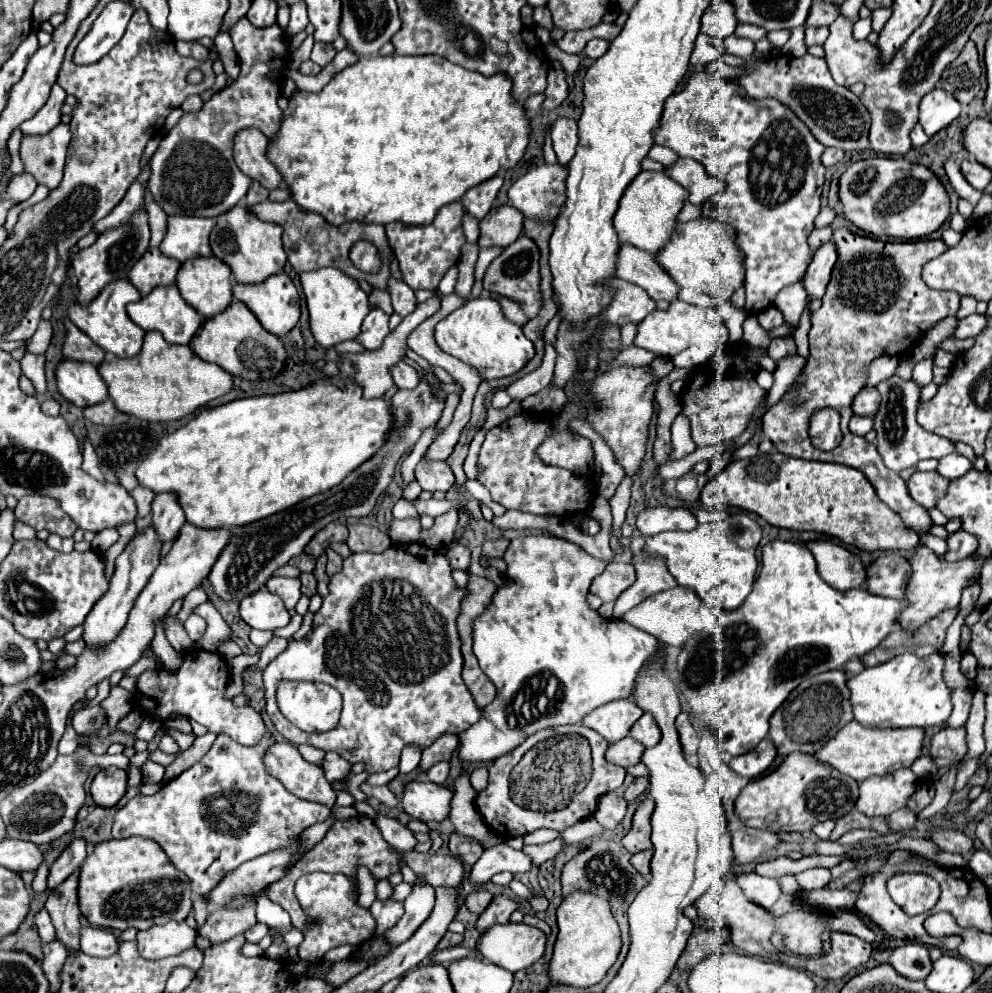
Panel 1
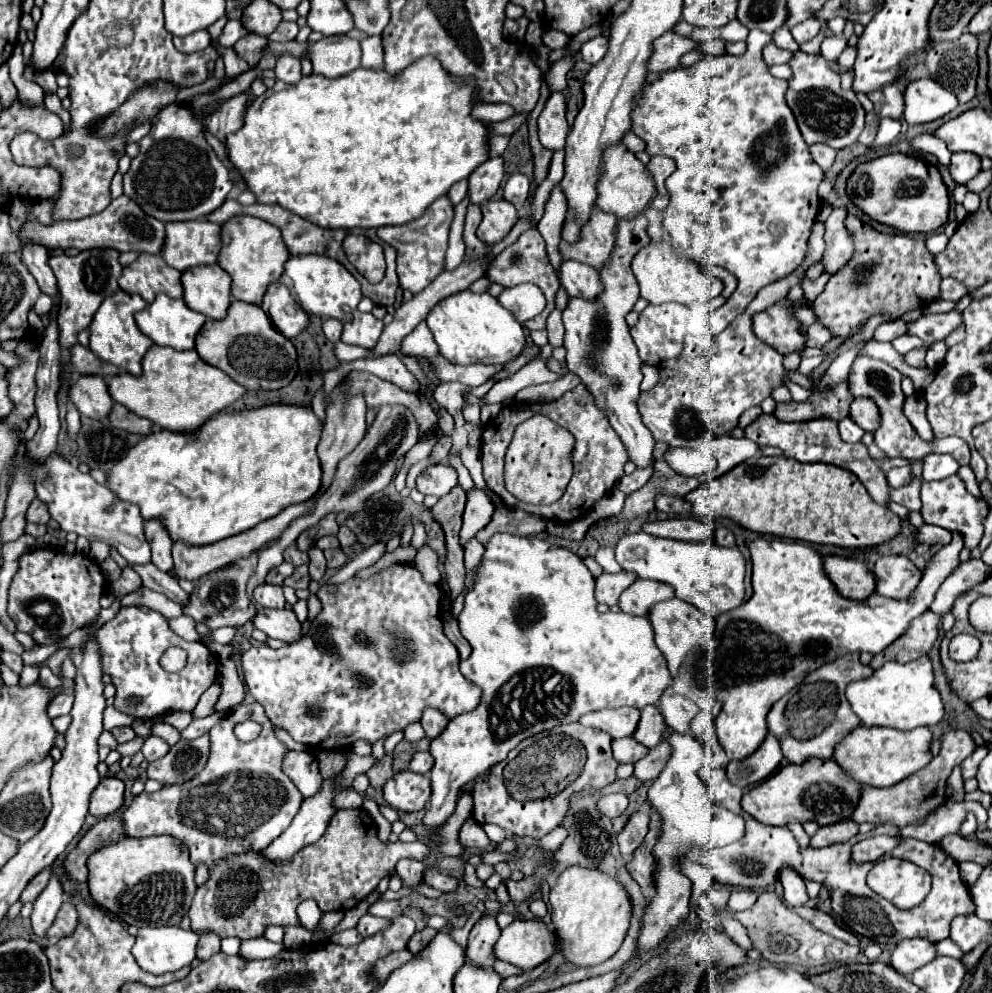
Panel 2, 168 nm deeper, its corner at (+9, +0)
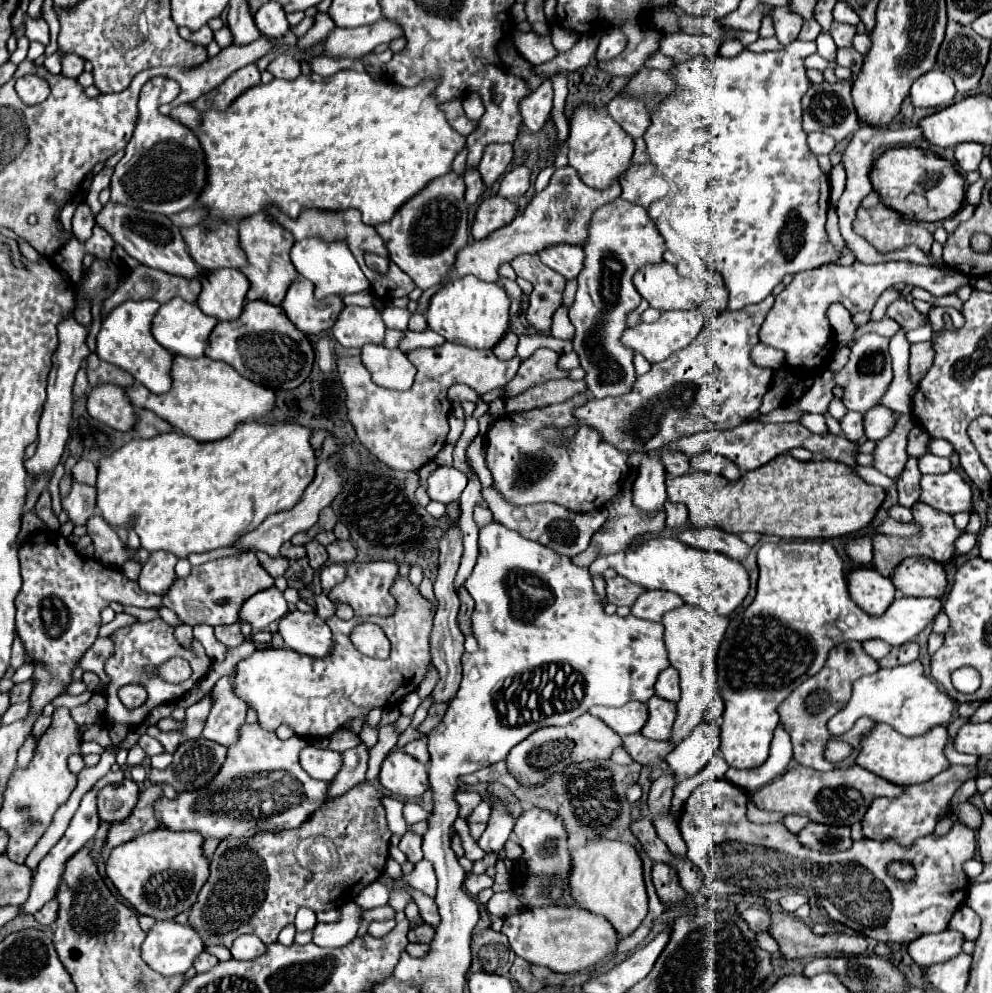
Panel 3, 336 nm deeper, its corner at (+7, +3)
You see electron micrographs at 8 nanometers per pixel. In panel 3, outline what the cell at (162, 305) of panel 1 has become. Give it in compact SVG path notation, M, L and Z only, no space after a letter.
M179 297L171 299L167 305L163 305L155 319L153 319L153 337L173 355L183 355L189 359L197 359L205 355L205 347L207 347L207 339L213 331L213 327L217 325L215 317L205 315L197 305L191 305Z

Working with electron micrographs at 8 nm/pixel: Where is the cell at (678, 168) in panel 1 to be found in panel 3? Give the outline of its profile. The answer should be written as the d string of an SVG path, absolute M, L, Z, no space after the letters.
M653 163L629 165L619 183L623 189L621 197L641 207L649 207L653 201L659 201L669 193L667 181L655 171Z

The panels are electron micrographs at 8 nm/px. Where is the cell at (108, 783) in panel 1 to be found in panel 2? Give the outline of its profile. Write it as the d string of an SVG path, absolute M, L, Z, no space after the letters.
M115 776L101 778L101 784L93 790L91 802L89 802L89 814L97 818L105 818L113 814L123 804L123 792L125 786Z

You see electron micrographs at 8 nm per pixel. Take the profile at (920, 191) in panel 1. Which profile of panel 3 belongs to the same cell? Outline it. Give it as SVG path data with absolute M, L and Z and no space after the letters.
M913 145L887 149L873 163L871 183L889 207L915 221L943 221L953 217L965 199L965 179L955 165L929 149Z

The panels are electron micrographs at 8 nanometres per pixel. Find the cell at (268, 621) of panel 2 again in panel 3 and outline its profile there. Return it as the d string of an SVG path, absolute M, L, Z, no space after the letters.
M293 611L279 621L279 633L293 651L323 659L331 655L333 633L317 613Z

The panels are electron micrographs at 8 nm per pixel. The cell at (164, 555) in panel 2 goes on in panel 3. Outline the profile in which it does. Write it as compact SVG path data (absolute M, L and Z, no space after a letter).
M151 553L151 559L141 569L141 577L137 581L139 587L147 593L165 595L175 581L175 563L177 557L173 553Z

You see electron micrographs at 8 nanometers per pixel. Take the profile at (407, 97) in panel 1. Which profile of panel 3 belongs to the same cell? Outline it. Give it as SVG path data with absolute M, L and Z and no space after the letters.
M339 71L331 77L321 77L321 75L301 75L295 81L285 81L285 79L273 79L267 85L255 85L251 89L247 89L243 95L239 95L239 99L235 99L227 109L217 111L217 109L209 109L201 113L201 125L195 131L195 135L199 137L199 143L203 145L203 153L205 153L205 161L207 161L207 189L203 189L203 193L199 195L197 205L201 209L207 211L207 217L203 219L203 225L207 229L213 229L217 223L239 223L241 219L255 215L259 211L267 211L269 207L277 207L281 213L289 215L291 219L295 219L303 209L325 209L325 211L341 211L341 209L349 209L355 207L363 213L363 223L367 225L377 225L383 221L391 221L391 217L395 215L395 211L407 201L411 199L415 193L419 193L431 179L445 175L451 169L451 163L455 159L455 155L463 149L465 145L465 137L459 135L447 121L445 115L439 111L439 103L429 97L431 89L435 87L435 81L423 81L417 87L403 87L403 89L395 89L389 83L375 83L367 73L359 73L359 71Z

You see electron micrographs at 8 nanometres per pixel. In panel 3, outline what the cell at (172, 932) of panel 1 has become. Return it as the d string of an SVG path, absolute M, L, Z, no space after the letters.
M175 921L155 923L143 941L143 961L163 977L183 975L205 949L199 933Z

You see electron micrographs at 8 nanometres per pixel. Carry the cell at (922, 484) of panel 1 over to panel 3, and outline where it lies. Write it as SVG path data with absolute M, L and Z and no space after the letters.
M899 415L897 425L893 429L893 433L885 439L881 439L879 443L875 443L873 449L873 467L881 473L885 473L887 477L895 479L907 461L907 435L909 431L915 427L913 415Z

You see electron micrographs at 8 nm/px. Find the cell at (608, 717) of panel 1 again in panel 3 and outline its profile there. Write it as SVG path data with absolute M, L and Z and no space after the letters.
M631 701L623 707L595 705L589 713L599 717L601 721L605 721L621 737L631 735L631 733L639 733L649 717L647 703L639 703L639 701Z

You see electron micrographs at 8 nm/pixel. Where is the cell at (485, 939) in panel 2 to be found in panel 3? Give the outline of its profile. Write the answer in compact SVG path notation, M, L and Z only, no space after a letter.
M485 929L483 933L473 935L471 943L471 973L475 971L487 971L487 973L497 973L497 975L507 975L515 953L511 955L509 941L503 933L495 933L493 929Z

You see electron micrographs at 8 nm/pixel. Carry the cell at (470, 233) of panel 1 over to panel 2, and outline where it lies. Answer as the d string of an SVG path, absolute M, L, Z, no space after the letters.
M463 180L463 182L459 182L457 186L453 186L453 188L449 190L449 194L447 194L447 196L451 198L451 202L453 202L453 206L457 206L457 204L459 204L459 202L461 202L461 200L463 200L463 198L467 196L465 192L467 192L467 180Z

